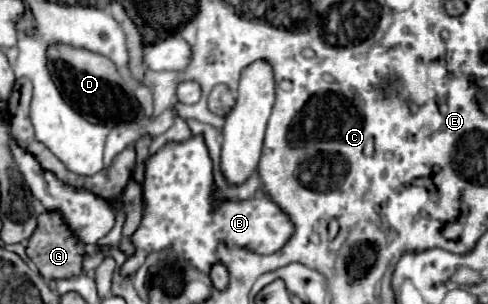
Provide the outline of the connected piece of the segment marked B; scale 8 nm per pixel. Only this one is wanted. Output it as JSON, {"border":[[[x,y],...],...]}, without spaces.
{"border":[[[193,136],[183,144],[167,144],[147,162],[143,196],[145,212],[139,230],[133,234],[135,256],[127,258],[122,276],[134,274],[145,256],[167,246],[175,248],[179,258],[191,262],[201,272],[217,262],[217,244],[237,244],[259,254],[273,254],[285,246],[293,234],[293,224],[269,196],[253,196],[243,202],[223,202],[217,210],[211,208],[213,194],[213,164],[201,136]]]}

